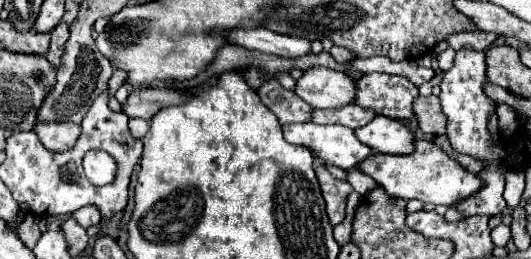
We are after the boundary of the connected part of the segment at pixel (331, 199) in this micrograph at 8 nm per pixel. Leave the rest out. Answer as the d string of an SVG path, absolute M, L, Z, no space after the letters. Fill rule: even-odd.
M320 162L314 164L316 170L316 178L320 182L320 190L322 196L326 200L326 212L328 212L328 220L332 226L340 224L344 220L344 206L346 206L346 198L352 192L352 186L344 180L334 178Z

